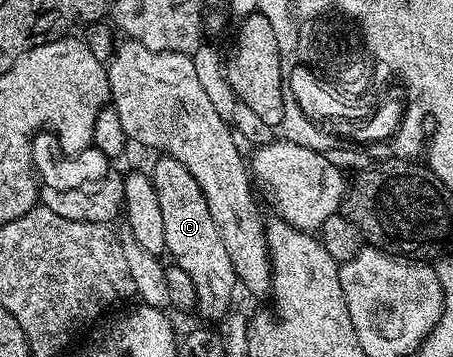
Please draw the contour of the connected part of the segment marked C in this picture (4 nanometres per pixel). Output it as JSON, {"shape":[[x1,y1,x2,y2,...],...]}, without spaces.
{"shape":[[165,155,157,158,159,161,152,168,154,186,160,199,160,212,164,219,164,243,166,244,166,253,171,257,173,264,184,267,188,271,192,283,196,283,196,295,198,296,197,316,202,317,222,317,227,316,231,308,230,300,234,297,234,285,239,284,239,279,234,273,232,259,228,259,228,247,224,247,224,239,220,239,220,231,216,223,212,223,212,211,208,211,208,199,204,199,204,191,200,191,200,183,192,179,192,171,180,163,180,159,167,157]]}

